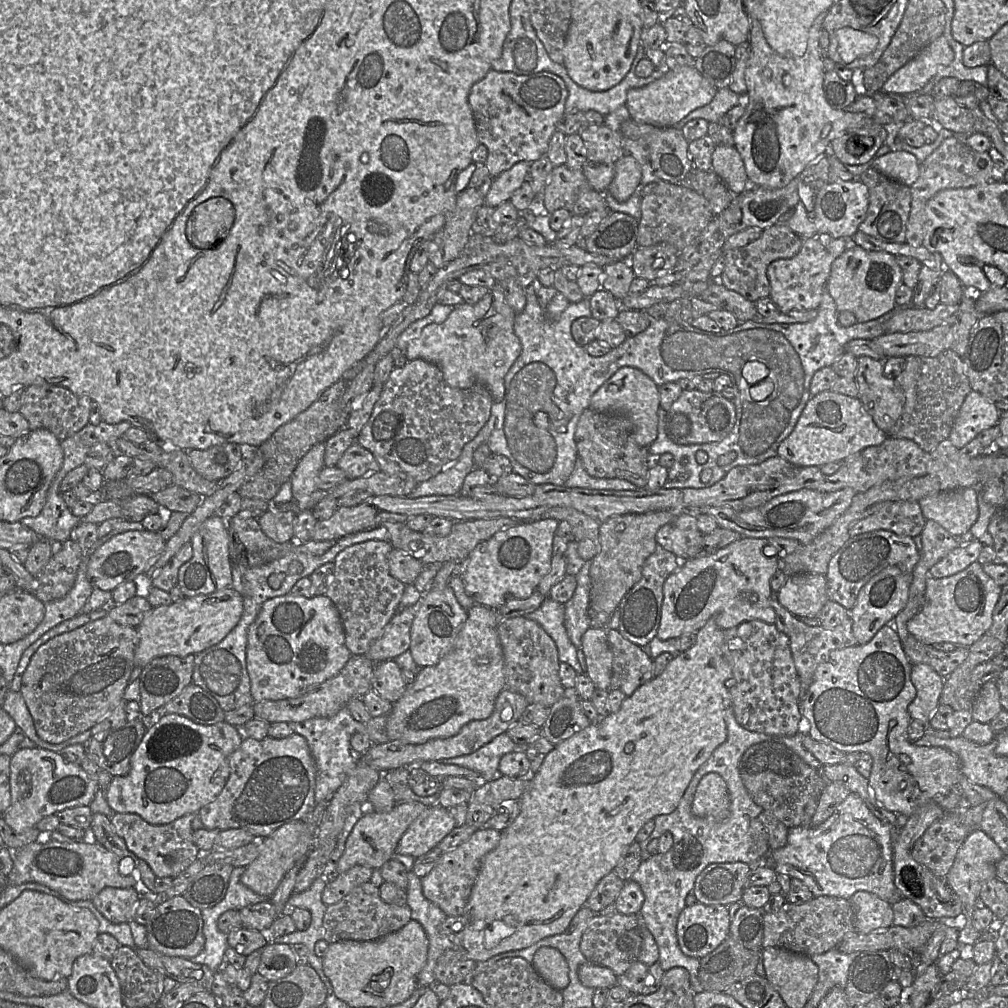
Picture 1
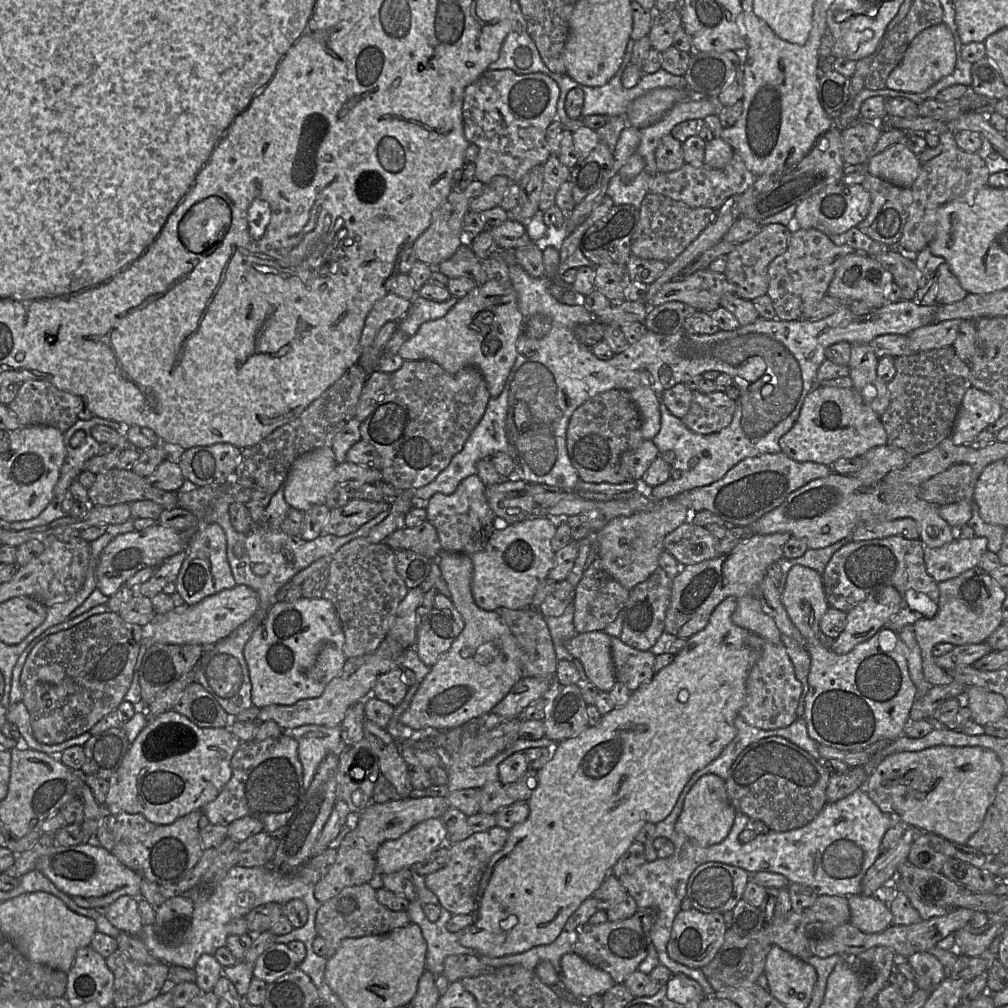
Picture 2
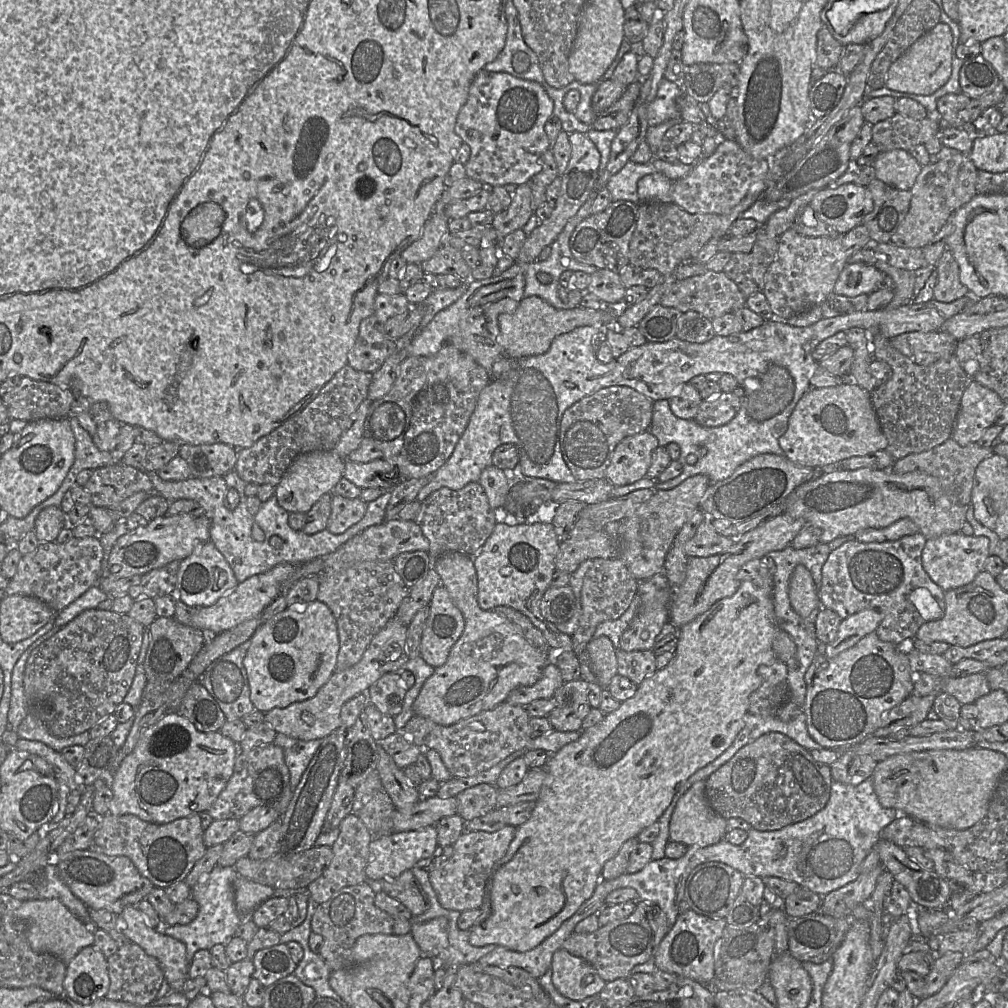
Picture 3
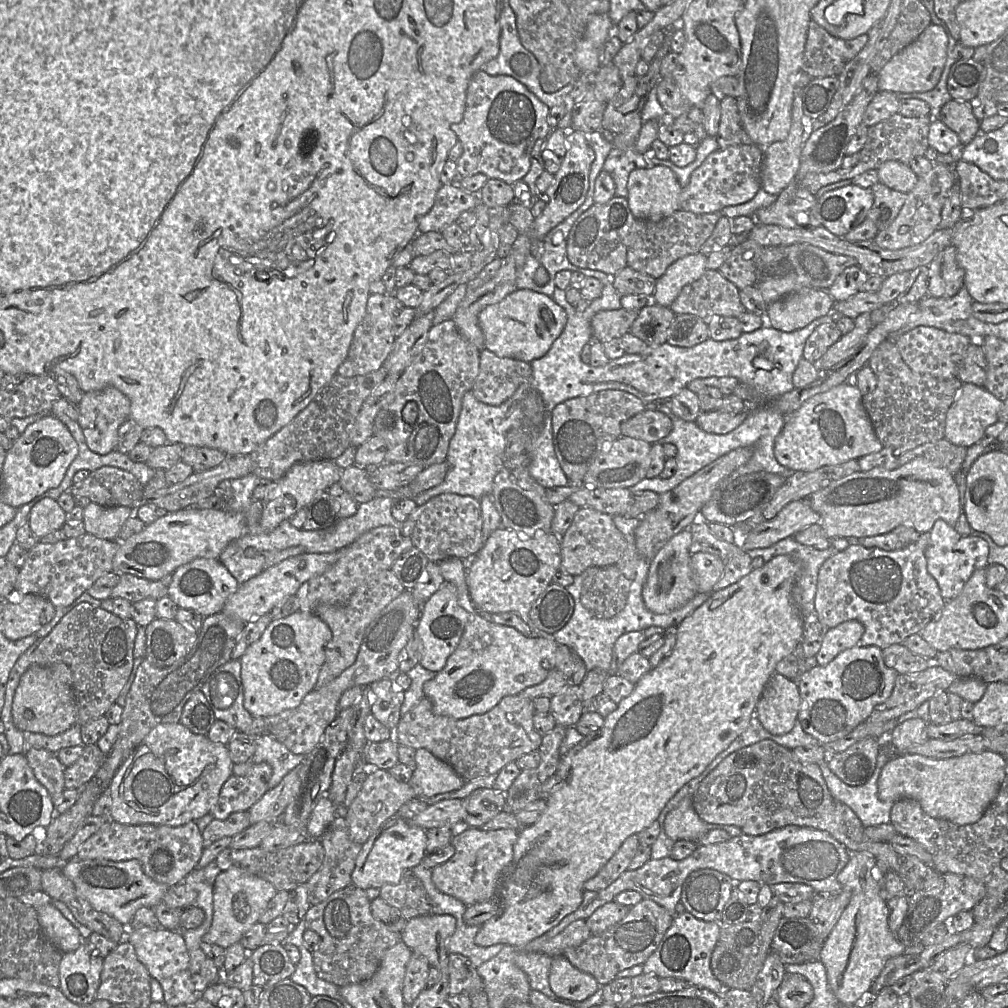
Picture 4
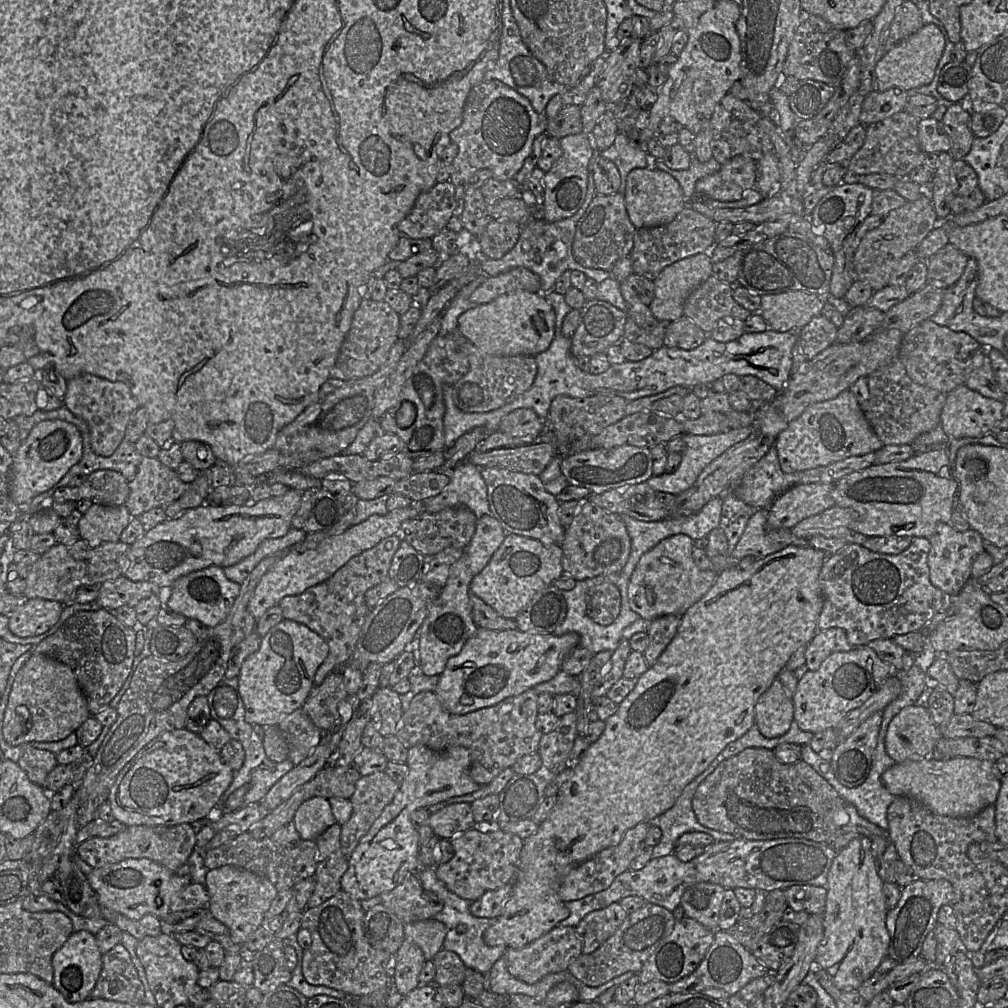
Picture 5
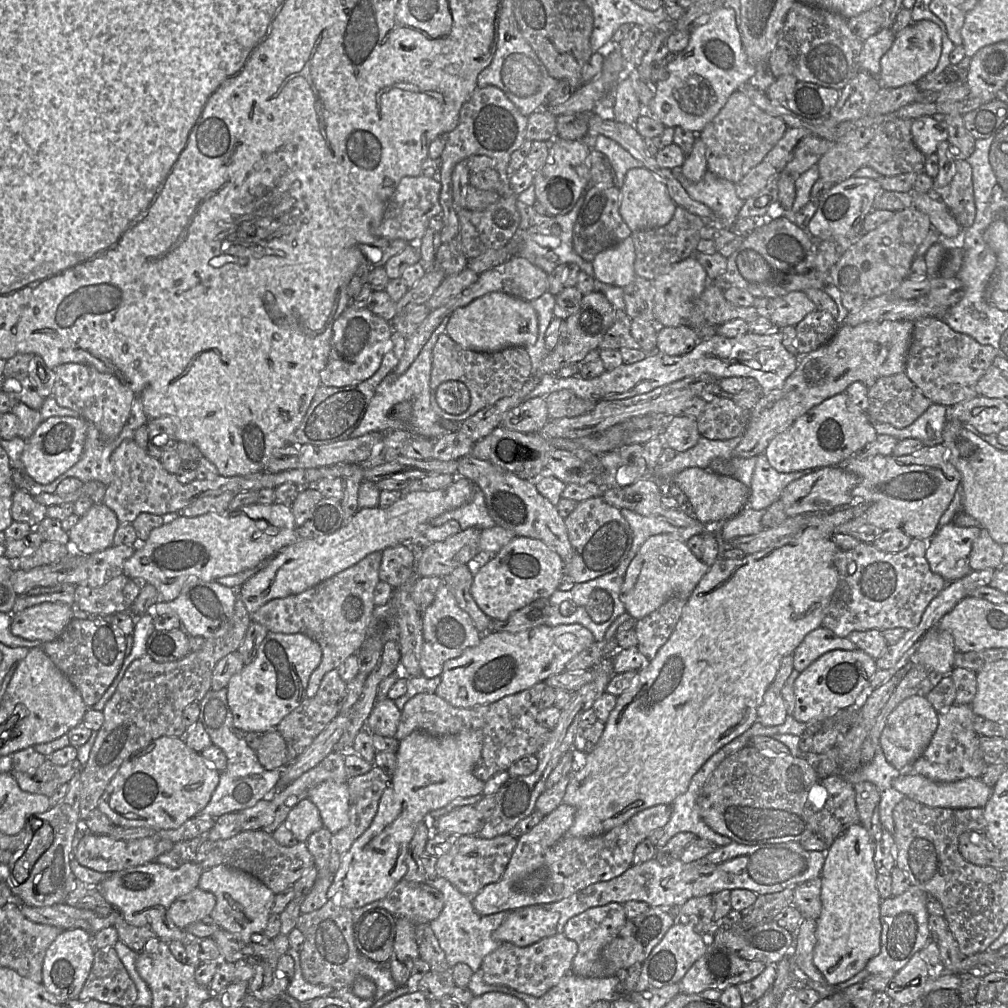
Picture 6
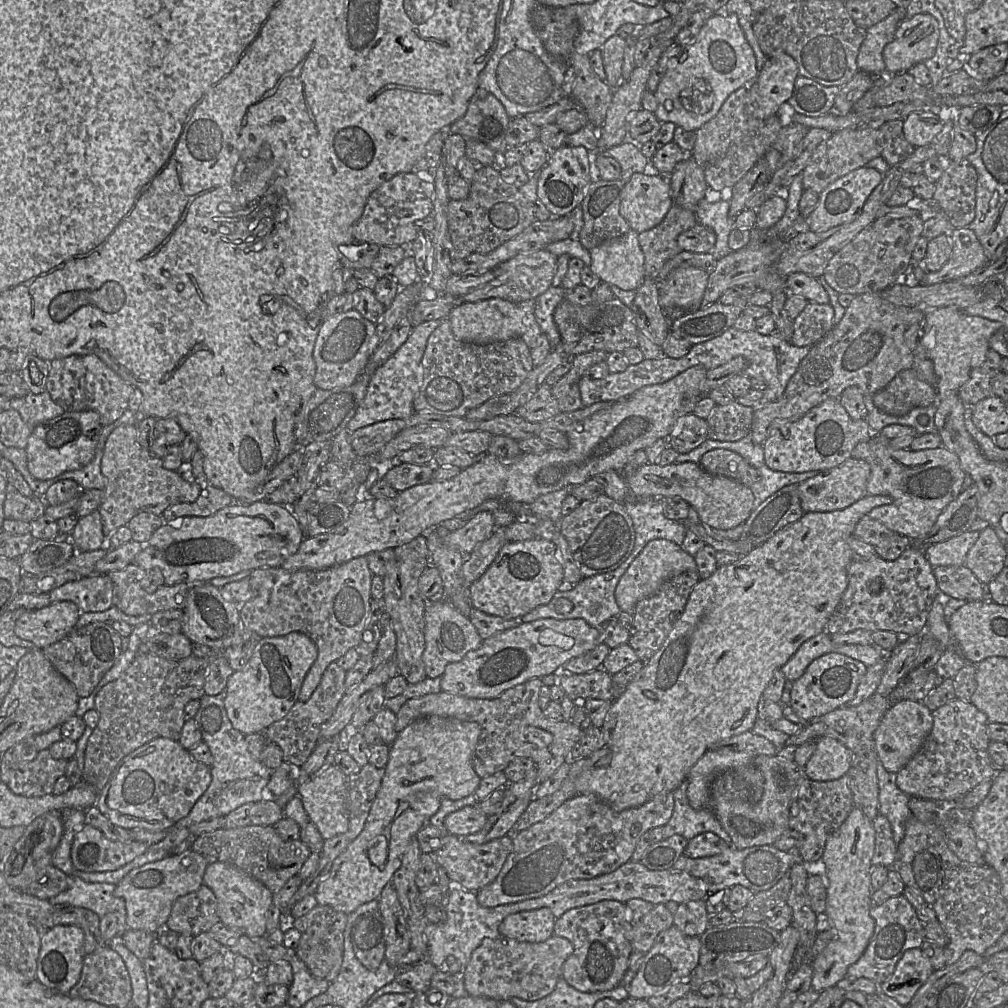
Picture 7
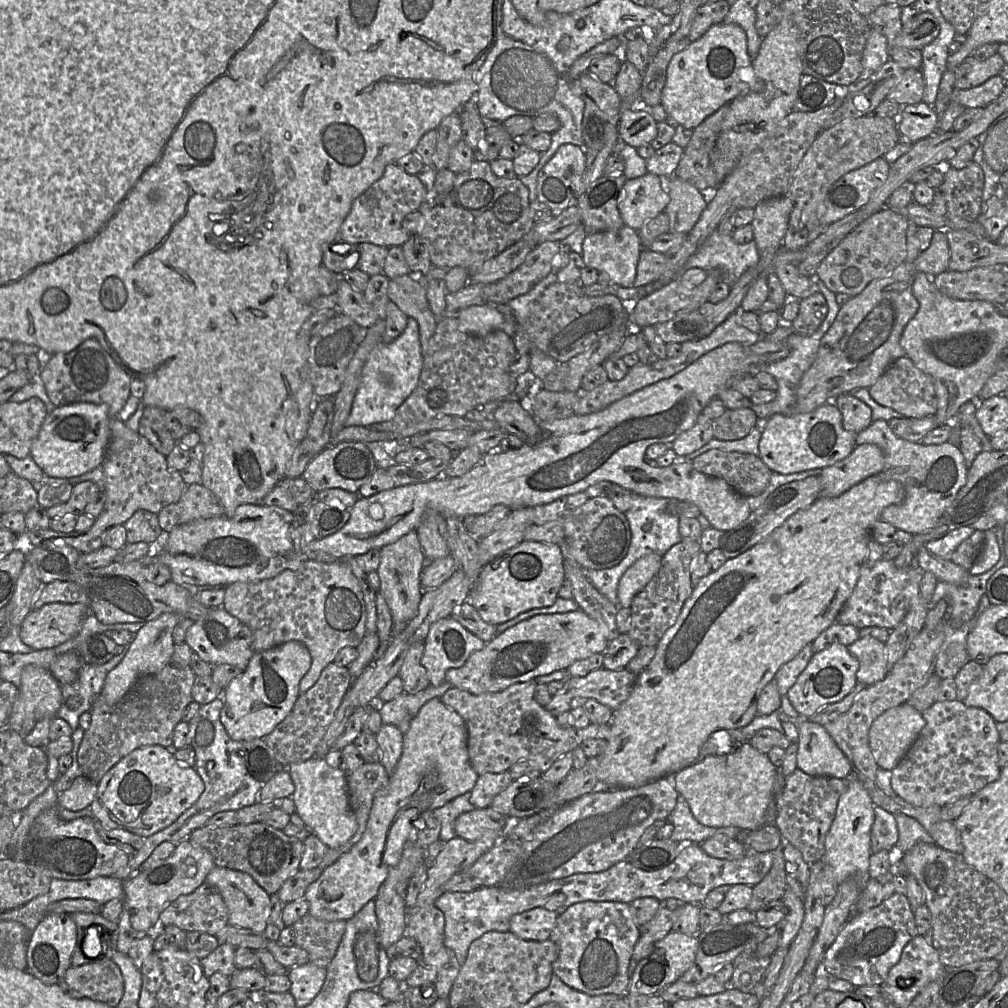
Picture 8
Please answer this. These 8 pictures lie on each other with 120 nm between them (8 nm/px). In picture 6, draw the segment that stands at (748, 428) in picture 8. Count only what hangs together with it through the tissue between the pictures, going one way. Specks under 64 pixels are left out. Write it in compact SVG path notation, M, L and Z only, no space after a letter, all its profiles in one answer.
M720 397L706 404L697 418L702 437L729 440L743 435L750 419L750 410L737 405L732 398Z

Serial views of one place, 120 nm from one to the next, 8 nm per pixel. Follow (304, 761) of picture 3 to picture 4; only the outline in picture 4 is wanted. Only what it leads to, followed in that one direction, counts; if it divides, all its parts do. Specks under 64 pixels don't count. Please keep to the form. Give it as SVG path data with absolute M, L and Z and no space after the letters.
M264 733L256 737L256 750L251 761L266 762L272 767L272 776L268 782L269 789L272 789L287 773L296 768L305 756L292 753L273 735Z

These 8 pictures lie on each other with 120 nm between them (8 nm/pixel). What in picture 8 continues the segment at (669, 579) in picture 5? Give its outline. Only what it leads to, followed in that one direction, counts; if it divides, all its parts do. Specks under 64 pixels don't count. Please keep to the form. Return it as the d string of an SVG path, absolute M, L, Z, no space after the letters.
M650 553L638 559L621 577L618 584L619 608L631 608L634 597L641 592L660 569L662 556Z

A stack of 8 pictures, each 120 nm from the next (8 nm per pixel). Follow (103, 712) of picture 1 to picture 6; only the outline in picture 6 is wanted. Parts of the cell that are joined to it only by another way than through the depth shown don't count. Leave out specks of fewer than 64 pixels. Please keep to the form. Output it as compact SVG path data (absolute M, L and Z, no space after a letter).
M103 617L73 618L58 638L43 643L41 647L79 690L89 709L102 698L118 675L126 657L126 636L116 625Z

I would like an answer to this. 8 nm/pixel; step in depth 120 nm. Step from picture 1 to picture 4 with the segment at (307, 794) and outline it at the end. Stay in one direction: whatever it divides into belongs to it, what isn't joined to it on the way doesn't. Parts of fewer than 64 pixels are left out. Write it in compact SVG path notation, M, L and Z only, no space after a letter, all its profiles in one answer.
M251 760L234 764L229 779L223 785L212 816L224 820L239 811L248 811L268 790L272 767Z

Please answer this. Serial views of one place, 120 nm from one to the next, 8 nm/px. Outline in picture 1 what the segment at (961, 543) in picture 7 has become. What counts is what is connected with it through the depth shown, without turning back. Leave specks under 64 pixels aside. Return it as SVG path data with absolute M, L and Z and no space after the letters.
M978 540L960 544L930 568L929 577L944 578L963 571L977 562L983 546Z

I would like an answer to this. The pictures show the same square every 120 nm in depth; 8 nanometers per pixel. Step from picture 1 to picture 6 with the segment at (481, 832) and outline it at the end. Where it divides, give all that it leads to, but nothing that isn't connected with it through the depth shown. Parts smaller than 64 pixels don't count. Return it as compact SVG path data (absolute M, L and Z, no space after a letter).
M503 834L492 839L476 835L449 836L449 850L437 858L437 875L447 879L461 893L473 897L486 885L498 882L511 859L517 845L517 839L511 834Z

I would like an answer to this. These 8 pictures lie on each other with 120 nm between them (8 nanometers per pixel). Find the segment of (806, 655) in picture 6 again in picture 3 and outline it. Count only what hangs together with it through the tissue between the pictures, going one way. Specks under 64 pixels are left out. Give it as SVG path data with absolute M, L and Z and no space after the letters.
M875 609L859 611L841 621L836 639L824 648L827 658L834 658L854 646L860 639L875 632L882 620L882 615Z

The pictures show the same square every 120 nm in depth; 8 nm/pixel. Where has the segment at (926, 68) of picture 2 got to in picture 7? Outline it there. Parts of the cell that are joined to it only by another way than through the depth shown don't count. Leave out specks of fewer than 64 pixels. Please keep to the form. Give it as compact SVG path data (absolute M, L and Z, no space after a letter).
M928 13L903 19L893 41L883 50L886 71L892 75L907 72L919 62L931 58L938 44L939 26Z

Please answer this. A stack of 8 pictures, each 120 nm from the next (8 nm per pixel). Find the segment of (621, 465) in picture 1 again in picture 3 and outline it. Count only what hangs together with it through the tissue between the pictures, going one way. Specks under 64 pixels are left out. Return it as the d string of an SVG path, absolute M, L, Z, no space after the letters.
M610 386L570 406L560 424L560 449L576 482L605 479L617 444L628 436L649 431L653 401L627 386Z

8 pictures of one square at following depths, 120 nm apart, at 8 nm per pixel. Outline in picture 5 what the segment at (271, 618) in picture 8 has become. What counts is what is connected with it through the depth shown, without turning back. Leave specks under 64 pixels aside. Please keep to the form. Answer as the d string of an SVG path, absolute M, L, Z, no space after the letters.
M399 533L385 538L374 547L352 557L326 581L299 595L286 596L279 602L283 619L304 624L328 644L328 656L314 676L315 686L319 686L330 673L348 662L370 611L365 603L365 593L388 576L391 561L401 541Z

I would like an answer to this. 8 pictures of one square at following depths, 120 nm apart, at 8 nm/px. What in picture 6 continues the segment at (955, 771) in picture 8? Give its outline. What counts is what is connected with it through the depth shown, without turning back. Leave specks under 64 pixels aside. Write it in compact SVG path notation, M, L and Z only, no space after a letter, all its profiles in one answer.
M953 704L938 712L938 726L922 755L905 771L924 776L932 781L951 783L966 778L981 778L987 768L983 760L979 735L974 730L976 715L971 705Z

